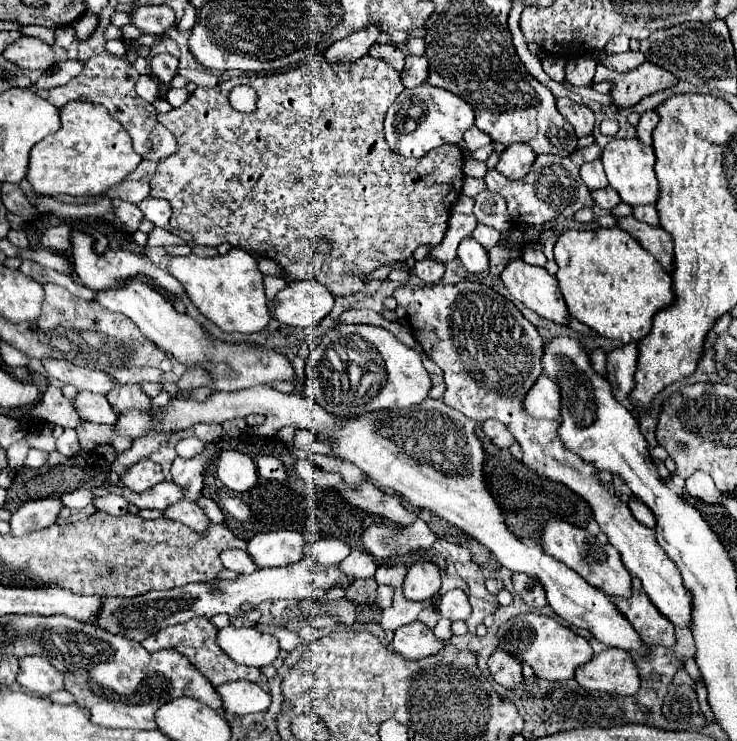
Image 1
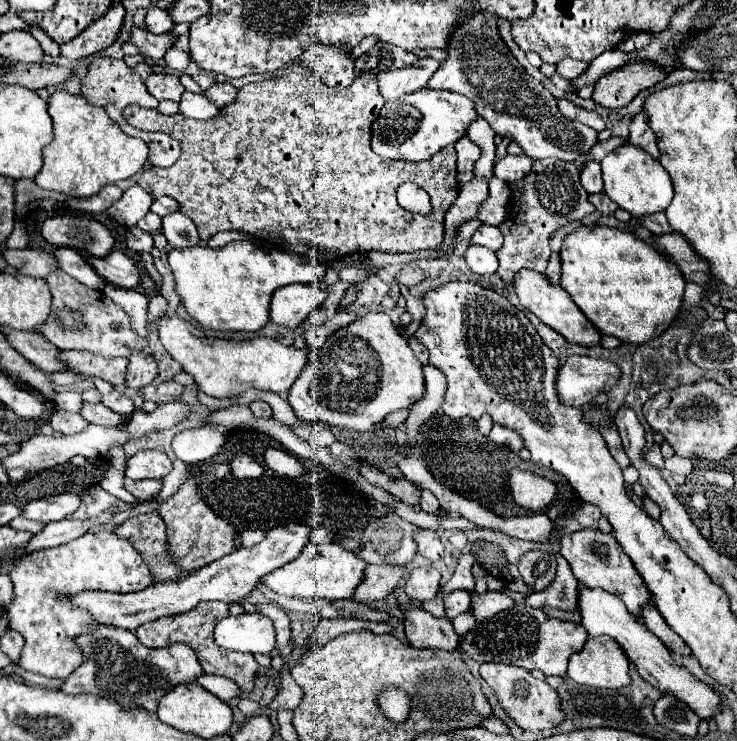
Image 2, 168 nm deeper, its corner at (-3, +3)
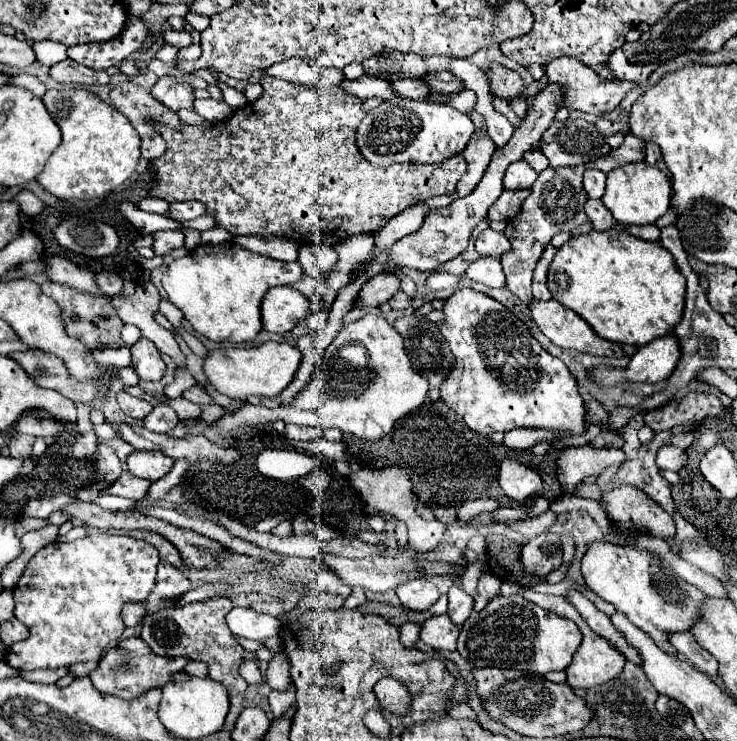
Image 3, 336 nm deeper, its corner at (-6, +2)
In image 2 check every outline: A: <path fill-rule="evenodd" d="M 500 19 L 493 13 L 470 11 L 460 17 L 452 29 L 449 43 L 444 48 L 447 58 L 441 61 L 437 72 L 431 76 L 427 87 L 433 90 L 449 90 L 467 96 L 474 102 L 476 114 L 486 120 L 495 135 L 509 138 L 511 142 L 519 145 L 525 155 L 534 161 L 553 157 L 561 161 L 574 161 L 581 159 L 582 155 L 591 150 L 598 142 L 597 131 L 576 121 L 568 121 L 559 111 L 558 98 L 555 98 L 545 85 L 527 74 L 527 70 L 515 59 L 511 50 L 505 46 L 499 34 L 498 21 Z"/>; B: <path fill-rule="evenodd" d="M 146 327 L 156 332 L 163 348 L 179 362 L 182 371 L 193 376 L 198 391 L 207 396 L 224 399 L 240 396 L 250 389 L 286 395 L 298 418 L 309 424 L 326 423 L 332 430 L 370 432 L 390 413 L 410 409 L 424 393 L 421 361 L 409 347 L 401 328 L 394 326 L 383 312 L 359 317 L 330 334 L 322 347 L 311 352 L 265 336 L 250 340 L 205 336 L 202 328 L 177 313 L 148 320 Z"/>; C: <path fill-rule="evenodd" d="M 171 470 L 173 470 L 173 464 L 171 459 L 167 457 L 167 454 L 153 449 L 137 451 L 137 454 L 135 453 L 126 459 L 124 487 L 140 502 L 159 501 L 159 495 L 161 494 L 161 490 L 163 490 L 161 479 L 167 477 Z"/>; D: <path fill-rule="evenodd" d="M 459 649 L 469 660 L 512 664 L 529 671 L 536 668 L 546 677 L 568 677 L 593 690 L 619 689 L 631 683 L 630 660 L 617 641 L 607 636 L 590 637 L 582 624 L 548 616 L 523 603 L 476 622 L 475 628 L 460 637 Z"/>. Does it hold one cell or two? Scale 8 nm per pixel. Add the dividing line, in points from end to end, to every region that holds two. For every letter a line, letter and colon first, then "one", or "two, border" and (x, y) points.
A: one
B: two, border (309, 351), (300, 373), (286, 394)
C: two, border (124, 477), (136, 480), (145, 478), (160, 479)
D: two, border (589, 636), (584, 646), (568, 659), (567, 676)

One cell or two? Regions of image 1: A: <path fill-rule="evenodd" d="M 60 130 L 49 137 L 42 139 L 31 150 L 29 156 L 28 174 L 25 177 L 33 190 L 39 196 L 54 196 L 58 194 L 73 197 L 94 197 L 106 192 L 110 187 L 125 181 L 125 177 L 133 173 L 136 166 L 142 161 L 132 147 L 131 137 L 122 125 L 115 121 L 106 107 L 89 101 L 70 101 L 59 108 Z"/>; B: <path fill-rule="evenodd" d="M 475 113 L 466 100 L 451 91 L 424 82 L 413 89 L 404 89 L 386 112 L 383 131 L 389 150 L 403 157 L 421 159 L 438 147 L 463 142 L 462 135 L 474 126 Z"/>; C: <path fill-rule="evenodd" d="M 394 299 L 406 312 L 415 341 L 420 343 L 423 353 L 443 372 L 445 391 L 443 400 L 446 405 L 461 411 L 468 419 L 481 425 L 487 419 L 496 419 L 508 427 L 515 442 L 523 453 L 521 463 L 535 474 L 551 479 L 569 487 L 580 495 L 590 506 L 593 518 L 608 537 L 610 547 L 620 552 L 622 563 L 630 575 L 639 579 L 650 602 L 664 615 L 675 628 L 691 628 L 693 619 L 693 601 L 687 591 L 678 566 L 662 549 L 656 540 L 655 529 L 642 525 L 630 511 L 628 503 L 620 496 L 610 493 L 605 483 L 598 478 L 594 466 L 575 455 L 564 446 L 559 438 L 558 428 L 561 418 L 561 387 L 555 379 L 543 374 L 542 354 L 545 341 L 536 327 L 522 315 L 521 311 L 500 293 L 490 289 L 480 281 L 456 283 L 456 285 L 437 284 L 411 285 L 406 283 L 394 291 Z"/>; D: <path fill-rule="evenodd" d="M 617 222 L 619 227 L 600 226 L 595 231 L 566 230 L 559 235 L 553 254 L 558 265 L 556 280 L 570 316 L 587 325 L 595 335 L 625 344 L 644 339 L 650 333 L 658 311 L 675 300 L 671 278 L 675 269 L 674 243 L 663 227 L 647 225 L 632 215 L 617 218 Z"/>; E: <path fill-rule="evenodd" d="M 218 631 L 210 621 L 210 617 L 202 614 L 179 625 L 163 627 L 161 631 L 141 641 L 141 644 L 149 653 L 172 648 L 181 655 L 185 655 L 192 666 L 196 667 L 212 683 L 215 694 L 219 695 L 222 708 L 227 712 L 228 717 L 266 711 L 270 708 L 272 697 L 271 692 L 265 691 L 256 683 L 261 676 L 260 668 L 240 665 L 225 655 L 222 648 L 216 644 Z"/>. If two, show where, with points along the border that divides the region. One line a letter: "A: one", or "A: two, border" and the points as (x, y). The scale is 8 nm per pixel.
A: one
B: one
C: two, border (543, 374), (526, 392), (522, 400), (522, 408), (529, 415), (537, 418), (559, 419)
D: two, border (618, 227), (630, 234), (670, 273)
E: two, border (255, 682), (239, 679), (224, 682), (215, 688)

